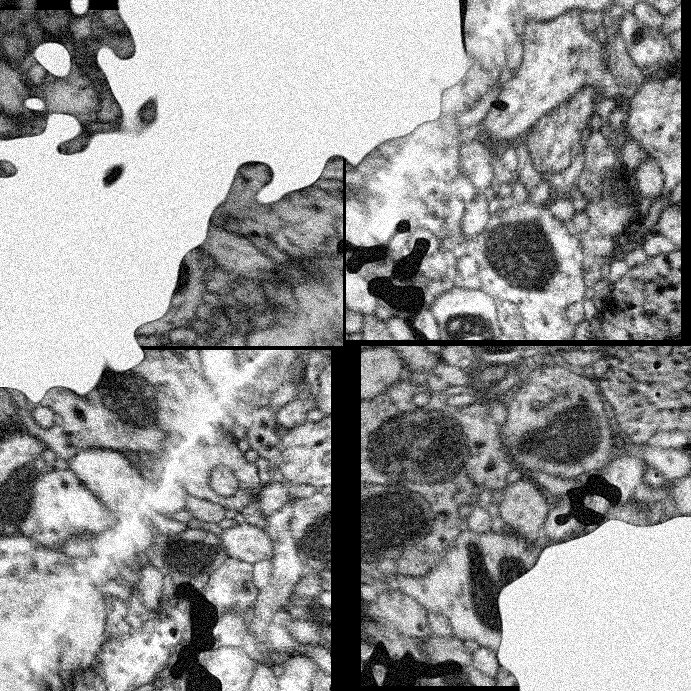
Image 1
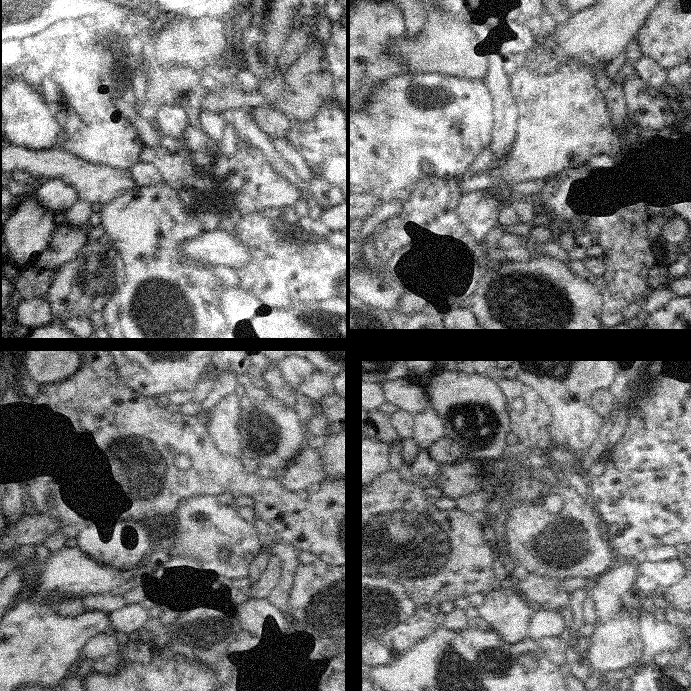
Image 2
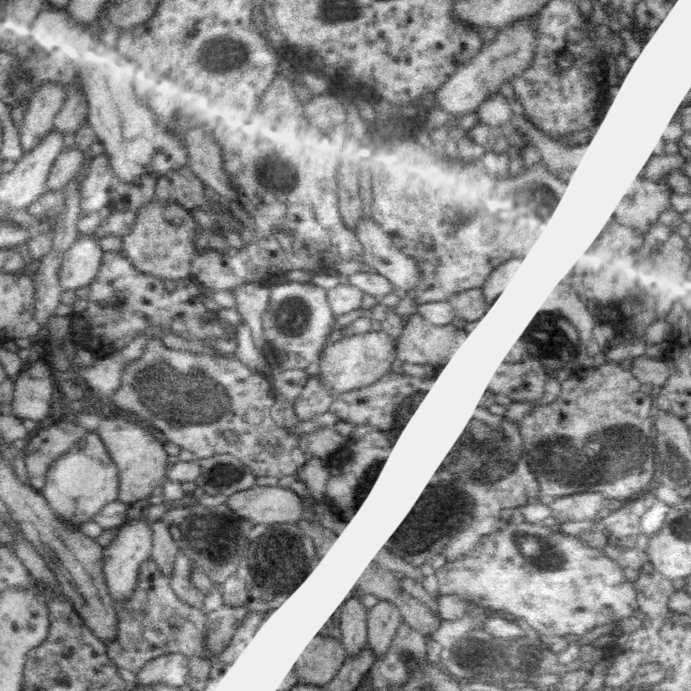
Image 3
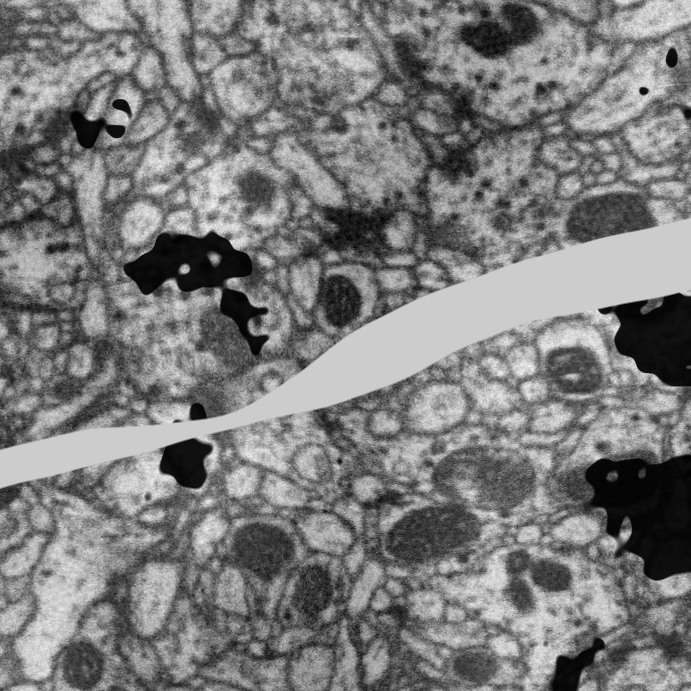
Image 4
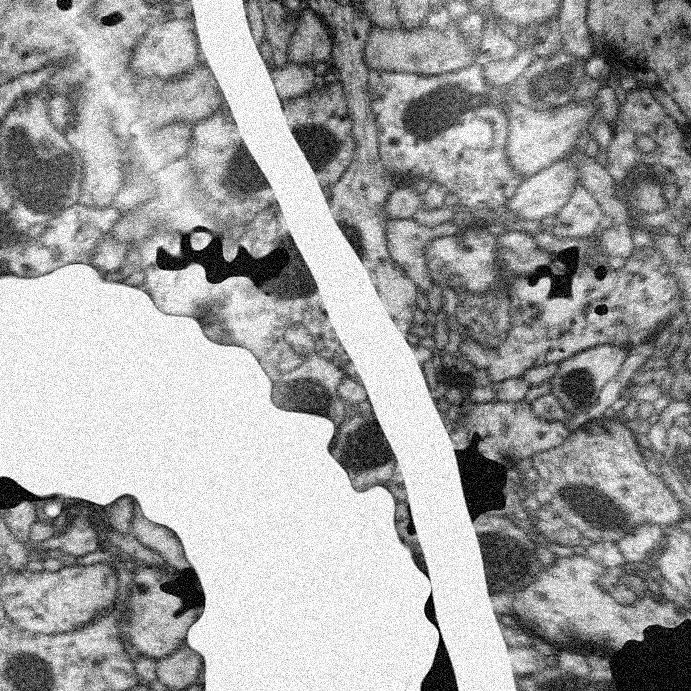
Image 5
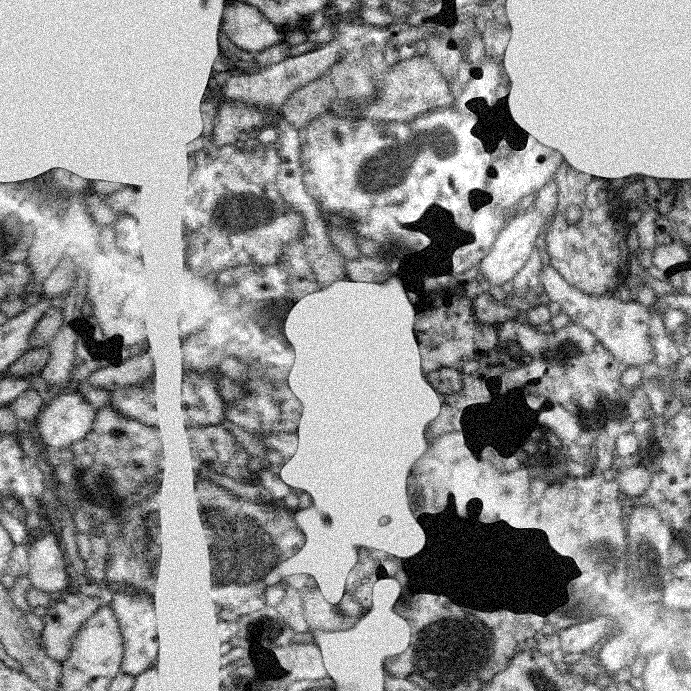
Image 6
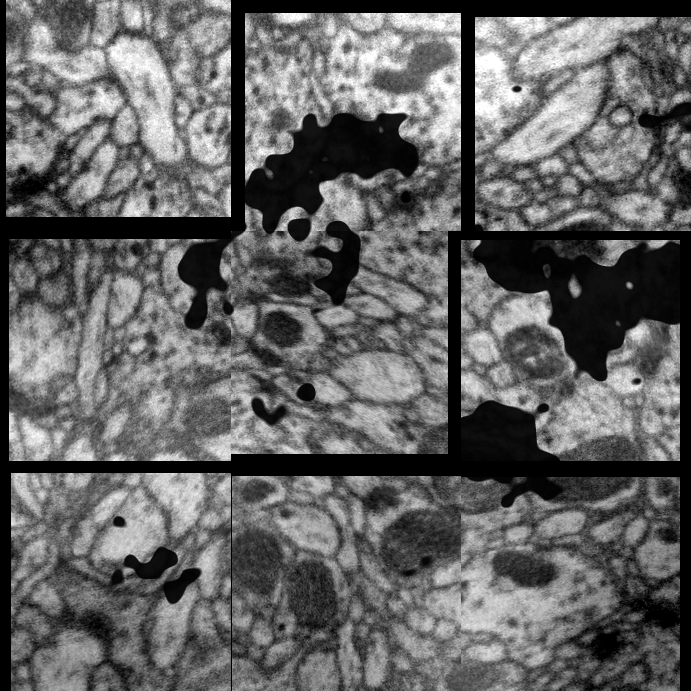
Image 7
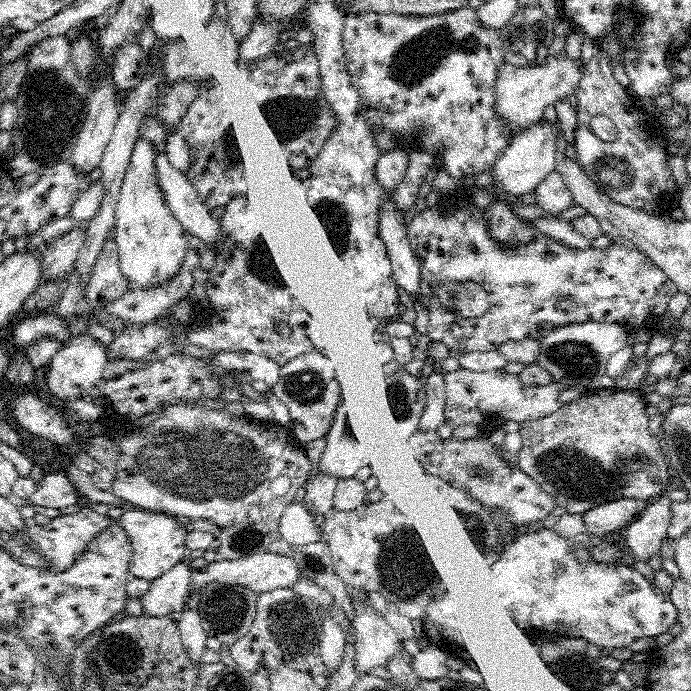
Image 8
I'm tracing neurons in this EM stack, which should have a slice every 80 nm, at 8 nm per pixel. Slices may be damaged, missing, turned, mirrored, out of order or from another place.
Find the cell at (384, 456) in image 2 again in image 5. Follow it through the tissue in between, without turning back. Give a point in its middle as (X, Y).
(365, 455)

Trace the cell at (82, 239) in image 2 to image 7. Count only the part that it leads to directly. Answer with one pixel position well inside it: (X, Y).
(126, 172)

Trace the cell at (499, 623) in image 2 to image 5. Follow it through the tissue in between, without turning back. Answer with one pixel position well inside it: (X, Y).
(649, 536)

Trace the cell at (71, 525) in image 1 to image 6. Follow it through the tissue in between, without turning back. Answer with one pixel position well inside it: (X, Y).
(97, 653)

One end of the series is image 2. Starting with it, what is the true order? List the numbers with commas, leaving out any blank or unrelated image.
2, 1, 4, 7, 3, 6, 8, 5

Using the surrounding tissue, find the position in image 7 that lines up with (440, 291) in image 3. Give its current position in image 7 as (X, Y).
(440, 316)

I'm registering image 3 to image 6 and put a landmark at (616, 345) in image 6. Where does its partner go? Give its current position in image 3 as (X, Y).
(626, 228)

